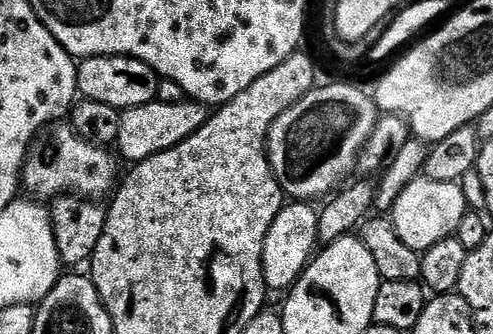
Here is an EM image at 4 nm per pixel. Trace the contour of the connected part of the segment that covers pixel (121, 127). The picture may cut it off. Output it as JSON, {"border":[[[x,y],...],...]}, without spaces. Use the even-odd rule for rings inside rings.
{"border":[[[156,98],[150,104],[136,106],[135,108],[125,109],[121,113],[120,119],[116,124],[116,137],[118,136],[118,148],[122,151],[123,156],[137,162],[147,160],[188,138],[200,126],[204,126],[208,115],[207,105],[189,98],[182,100],[162,100]]]}

